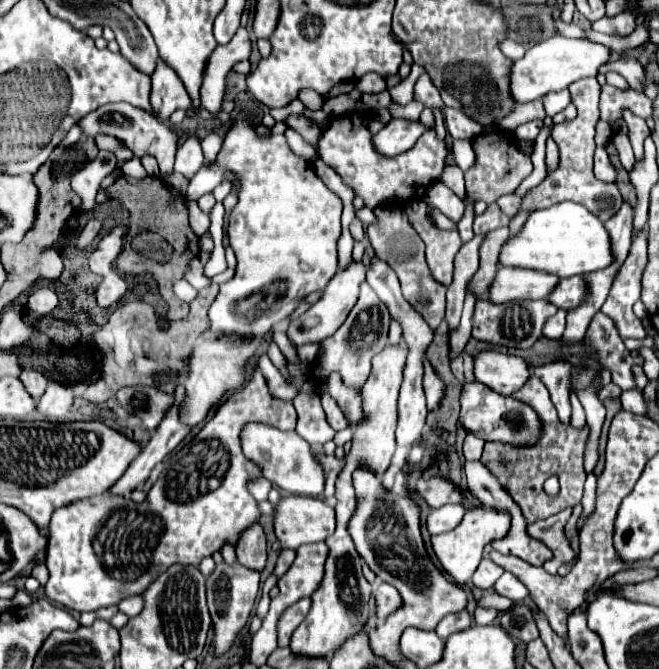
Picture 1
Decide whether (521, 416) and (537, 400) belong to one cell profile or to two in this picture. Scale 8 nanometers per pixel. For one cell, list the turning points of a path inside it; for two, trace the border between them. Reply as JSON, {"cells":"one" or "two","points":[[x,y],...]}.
{"cells":"two","points":[[537,439],[540,436],[539,416],[536,416],[535,411],[528,408],[527,404],[521,403],[521,401],[513,399],[511,396]]}

